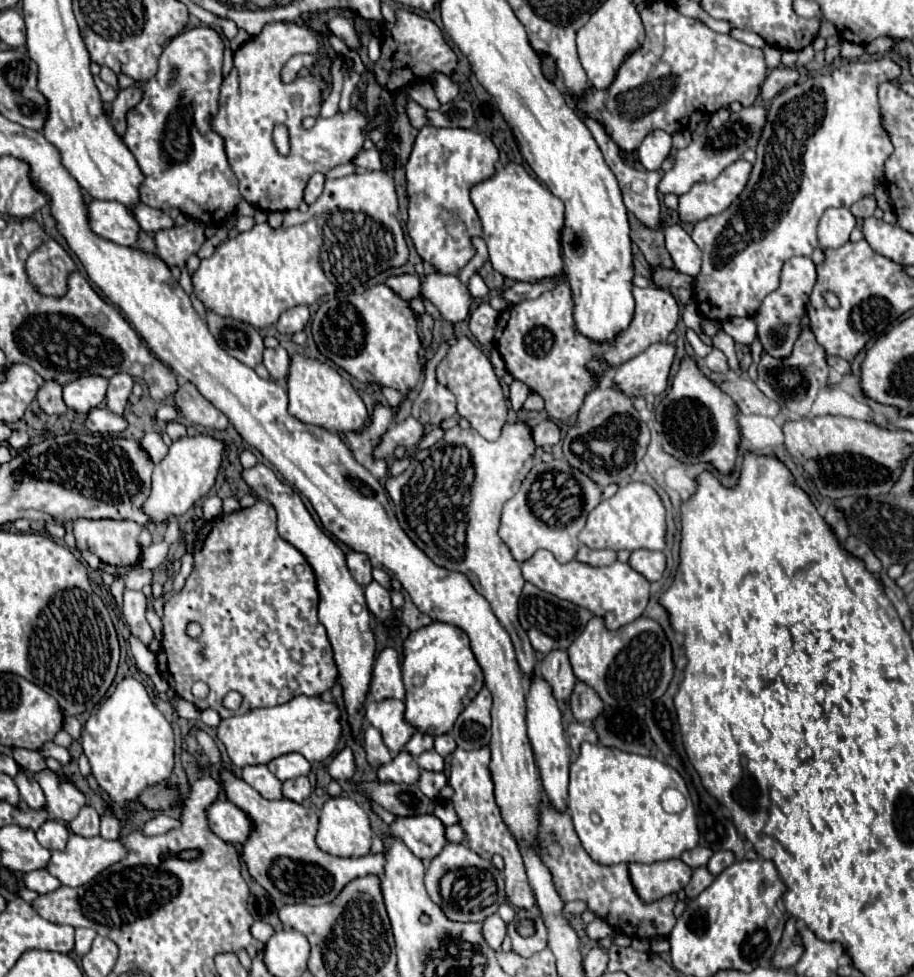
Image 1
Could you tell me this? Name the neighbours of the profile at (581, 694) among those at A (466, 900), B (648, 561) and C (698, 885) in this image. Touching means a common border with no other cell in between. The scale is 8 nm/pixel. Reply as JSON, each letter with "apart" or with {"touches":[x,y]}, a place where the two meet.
{"A":"apart","B":"apart","C":"apart"}

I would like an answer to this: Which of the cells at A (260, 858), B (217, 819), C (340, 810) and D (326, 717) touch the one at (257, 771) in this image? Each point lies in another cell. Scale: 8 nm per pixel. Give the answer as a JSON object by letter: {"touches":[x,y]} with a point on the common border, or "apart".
{"A":{"touches":[256,790]},"B":"apart","C":"apart","D":{"touches":[252,765]}}

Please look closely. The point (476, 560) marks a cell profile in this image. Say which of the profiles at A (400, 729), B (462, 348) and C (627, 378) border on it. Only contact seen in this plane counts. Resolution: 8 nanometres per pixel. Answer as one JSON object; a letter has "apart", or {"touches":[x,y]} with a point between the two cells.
{"A":"apart","B":{"touches":[487,438]},"C":"apart"}

